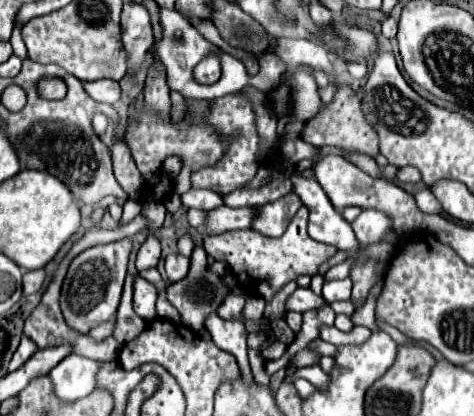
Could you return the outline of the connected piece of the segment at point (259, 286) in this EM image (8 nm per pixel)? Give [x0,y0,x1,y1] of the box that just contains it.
[204,206,338,302]

